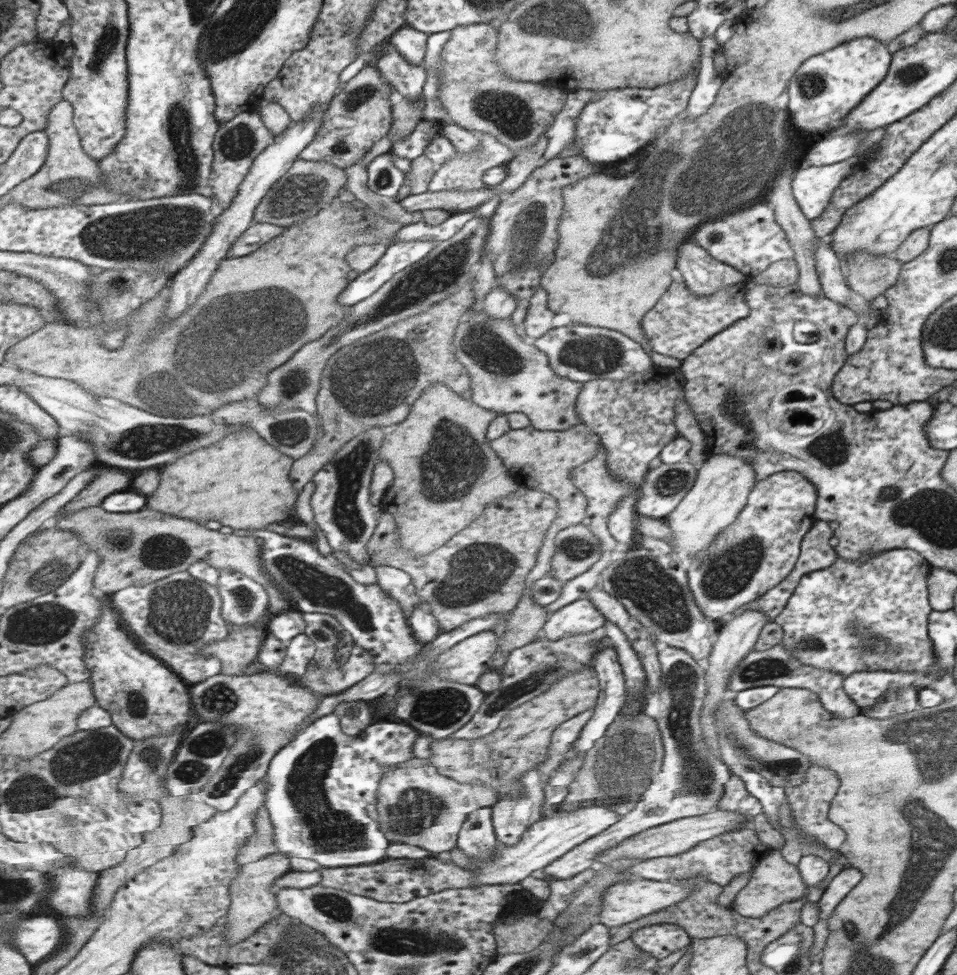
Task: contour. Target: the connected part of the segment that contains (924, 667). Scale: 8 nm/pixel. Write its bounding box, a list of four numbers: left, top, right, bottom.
[773,548,933,678]

